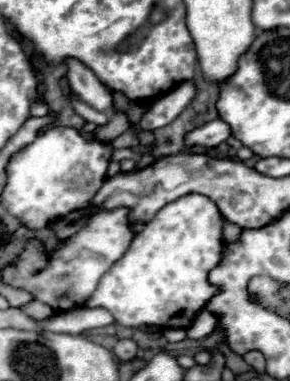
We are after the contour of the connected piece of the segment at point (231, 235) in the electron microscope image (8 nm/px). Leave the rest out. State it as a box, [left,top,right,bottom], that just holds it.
[223,221,241,243]

